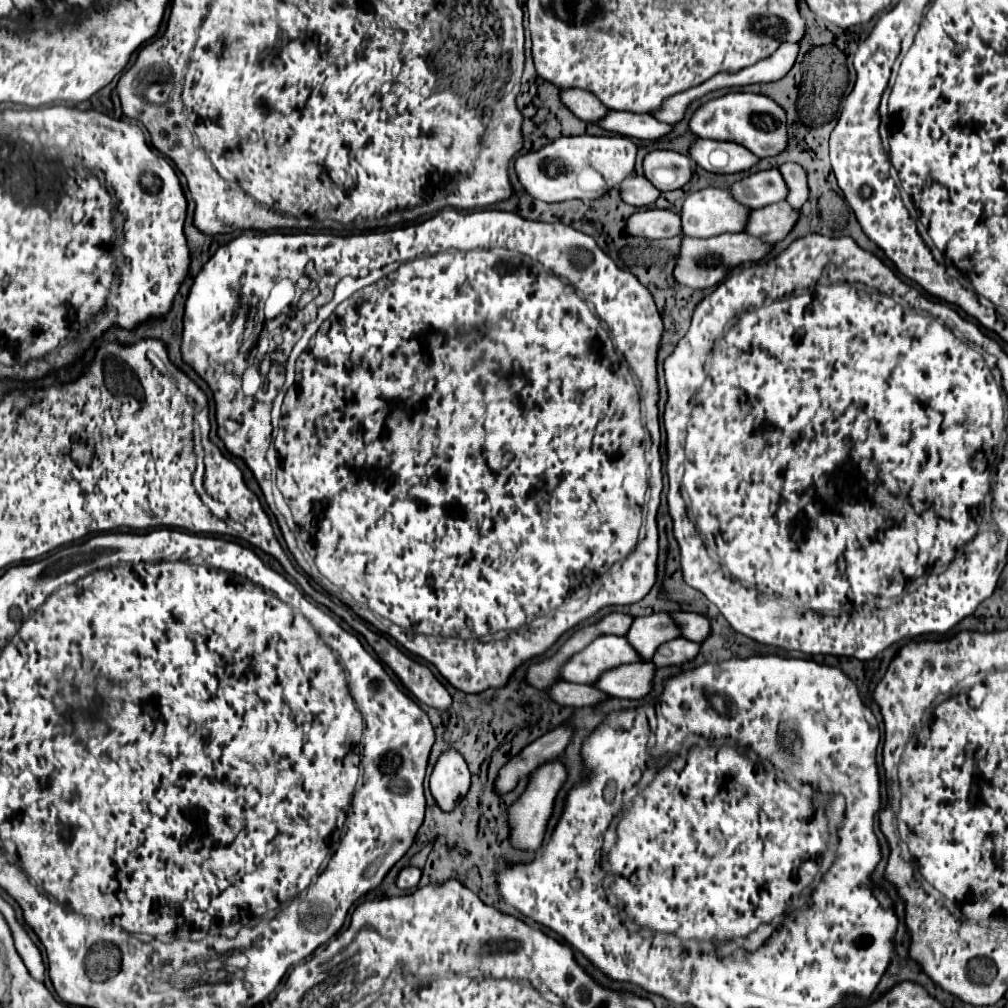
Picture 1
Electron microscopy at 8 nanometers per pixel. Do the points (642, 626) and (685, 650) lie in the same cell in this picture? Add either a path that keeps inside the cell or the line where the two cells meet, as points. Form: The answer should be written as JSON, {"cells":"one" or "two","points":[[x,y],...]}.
{"cells":"two","points":[[652,661],[653,655],[655,655],[656,650],[659,649],[659,647],[663,645],[663,643],[668,643],[669,641],[678,639],[682,636]]}

